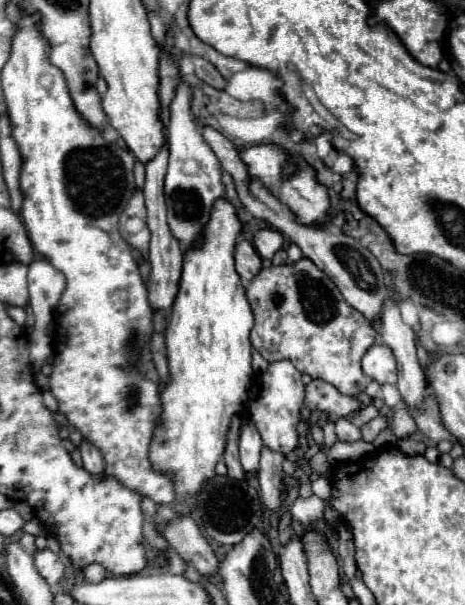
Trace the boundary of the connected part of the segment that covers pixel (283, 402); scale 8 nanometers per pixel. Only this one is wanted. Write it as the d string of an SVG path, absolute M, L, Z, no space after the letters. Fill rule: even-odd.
M272 362L264 374L258 378L258 392L248 402L248 414L252 422L256 424L264 444L274 450L288 454L298 446L298 434L296 434L296 422L300 420L300 408L304 400L304 384L300 380L300 372L292 366L292 362Z

